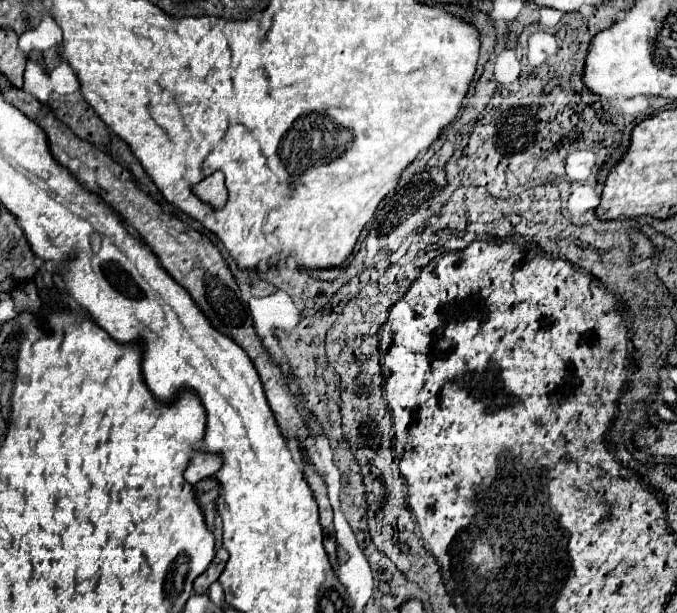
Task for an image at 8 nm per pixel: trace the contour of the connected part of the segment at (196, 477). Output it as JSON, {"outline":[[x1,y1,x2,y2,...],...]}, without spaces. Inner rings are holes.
{"outline":[[196,452,194,458,190,460,190,466,186,468,186,482,196,484,206,476,212,476,218,472,222,466,222,456,220,454,210,454,210,452]]}

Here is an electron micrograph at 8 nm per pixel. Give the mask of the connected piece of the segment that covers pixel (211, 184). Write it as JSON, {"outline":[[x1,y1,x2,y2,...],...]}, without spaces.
{"outline":[[216,171,194,186,193,192,213,208,219,209,223,207,228,198,224,174,221,171]]}

